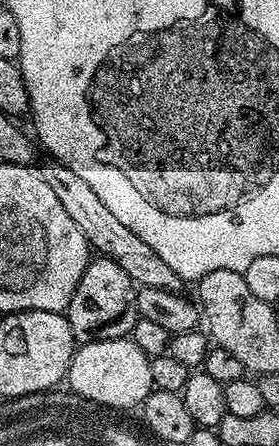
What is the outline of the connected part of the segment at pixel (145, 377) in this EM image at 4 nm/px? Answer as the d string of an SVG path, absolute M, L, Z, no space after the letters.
M130 337L117 339L95 338L84 342L71 357L67 369L66 385L72 394L79 394L85 400L92 402L115 402L116 404L129 404L133 408L142 407L144 400L152 392L151 359L137 348Z

